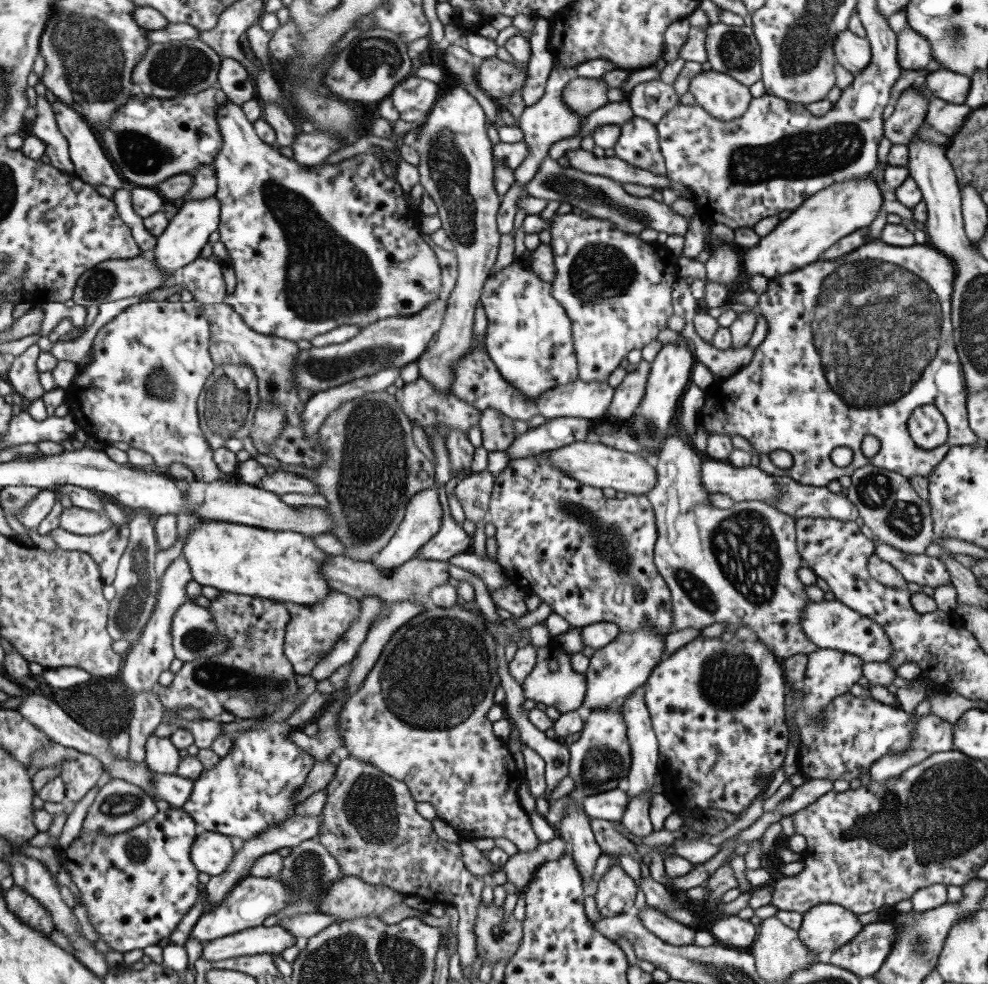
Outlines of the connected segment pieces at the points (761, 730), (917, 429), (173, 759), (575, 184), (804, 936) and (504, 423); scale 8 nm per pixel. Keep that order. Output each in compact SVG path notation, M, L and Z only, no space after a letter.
M698 636L672 655L665 656L660 664L653 668L648 681L643 685L646 691L645 701L650 708L649 713L657 736L660 755L665 756L666 761L668 761L666 782L672 787L682 790L684 806L690 804L690 800L694 800L694 809L702 808L702 811L704 811L706 808L716 808L716 810L726 811L728 815L735 815L746 810L752 804L752 801L758 797L758 794L764 791L764 786L759 784L759 780L764 777L771 778L773 772L779 766L783 766L789 744L789 728L785 721L784 709L784 698L788 693L788 686L785 681L782 661L774 657L774 654L760 641L744 641L735 636L729 642L724 642L720 637L710 639L709 637Z
M934 404L918 406L906 421L910 438L922 449L932 450L947 441L949 428Z
M151 734L146 741L144 764L153 772L176 775L181 760L178 752L168 737Z
M546 156L542 160L541 168L538 168L537 176L525 186L525 191L530 197L540 198L546 201L563 201L586 212L590 218L600 218L612 221L621 231L631 235L638 235L644 228L654 228L658 232L671 234L687 233L689 222L684 216L676 214L671 208L662 202L659 197L638 198L625 192L624 188L616 181L604 176L596 176L574 170L574 168L562 168L557 160Z
M822 903L803 914L797 933L802 944L820 953L844 946L863 928L858 915L851 910L839 904Z
M486 409L479 420L483 447L489 452L504 451L514 442L514 421L498 410Z

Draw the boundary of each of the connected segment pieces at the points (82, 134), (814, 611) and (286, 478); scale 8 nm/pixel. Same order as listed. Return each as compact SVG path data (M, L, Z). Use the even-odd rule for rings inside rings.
M56 100L52 108L58 128L69 144L69 156L75 168L74 175L79 180L92 186L108 185L114 190L127 186L128 183L122 179L106 151L102 148L97 131L85 118L79 112L70 108L70 105L64 104L60 100Z
M824 599L820 603L810 601L800 613L800 626L808 636L808 640L818 649L828 648L846 652L846 654L858 656L865 664L886 663L892 657L890 640L882 627L862 616L861 613L856 613L838 599L833 601Z
M276 471L272 475L266 475L256 487L263 488L268 492L273 492L279 497L283 494L316 494L319 486L312 478L296 476L288 471Z

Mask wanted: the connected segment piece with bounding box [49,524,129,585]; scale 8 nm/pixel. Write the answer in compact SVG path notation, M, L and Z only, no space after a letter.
M114 525L100 534L72 534L63 528L49 532L58 549L88 553L98 565L102 580L111 585L117 575L119 560L129 543L128 525Z

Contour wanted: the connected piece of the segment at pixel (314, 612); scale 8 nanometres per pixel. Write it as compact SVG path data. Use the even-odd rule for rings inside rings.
M331 590L329 595L316 604L285 603L290 613L290 621L286 625L283 652L286 660L293 666L294 673L310 675L322 658L332 652L336 642L350 630L350 625L360 617L361 602L346 593Z

